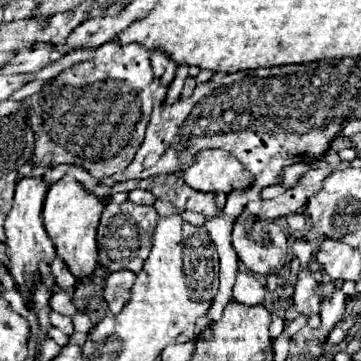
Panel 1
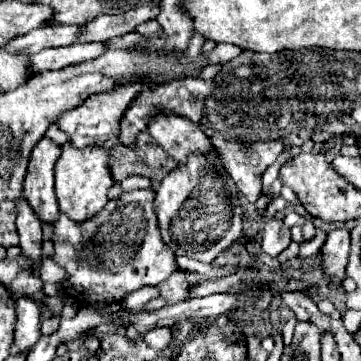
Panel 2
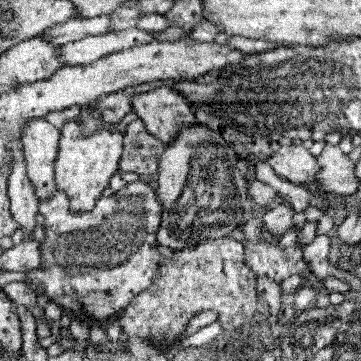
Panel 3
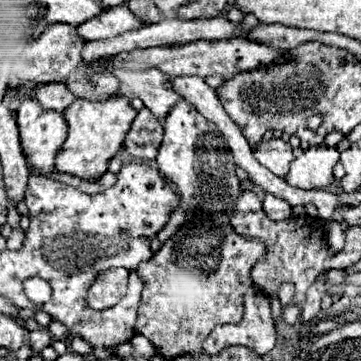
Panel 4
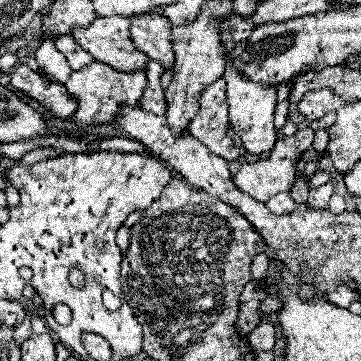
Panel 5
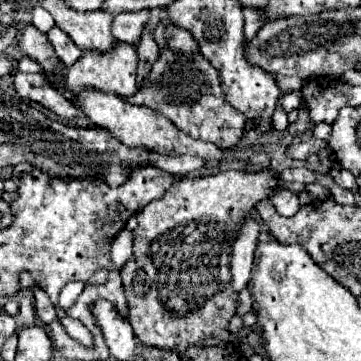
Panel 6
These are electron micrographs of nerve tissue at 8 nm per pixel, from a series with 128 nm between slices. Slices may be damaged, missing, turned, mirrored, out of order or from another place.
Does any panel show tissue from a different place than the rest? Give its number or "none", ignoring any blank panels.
none

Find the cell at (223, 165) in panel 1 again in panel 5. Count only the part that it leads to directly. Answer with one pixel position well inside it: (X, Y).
(109, 40)

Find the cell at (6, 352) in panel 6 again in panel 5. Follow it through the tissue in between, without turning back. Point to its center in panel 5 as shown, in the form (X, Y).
(24, 331)

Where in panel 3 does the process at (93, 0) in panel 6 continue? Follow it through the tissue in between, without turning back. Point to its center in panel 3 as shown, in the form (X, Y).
(27, 62)

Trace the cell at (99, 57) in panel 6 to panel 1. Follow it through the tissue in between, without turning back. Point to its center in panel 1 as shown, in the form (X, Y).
(71, 216)

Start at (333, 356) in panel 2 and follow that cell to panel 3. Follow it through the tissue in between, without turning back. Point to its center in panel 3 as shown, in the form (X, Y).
(325, 358)

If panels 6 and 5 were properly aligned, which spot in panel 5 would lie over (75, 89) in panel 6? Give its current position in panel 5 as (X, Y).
(79, 82)

